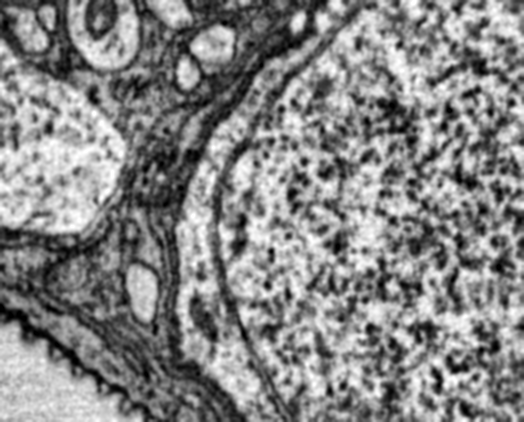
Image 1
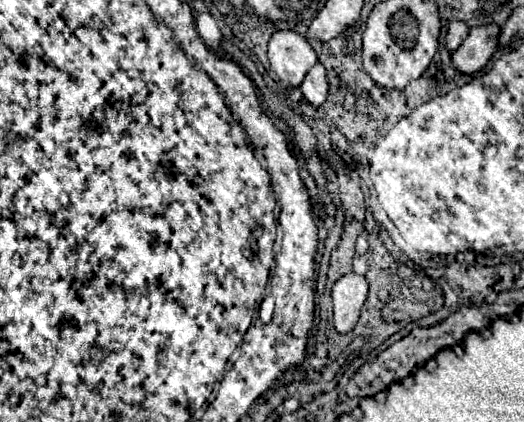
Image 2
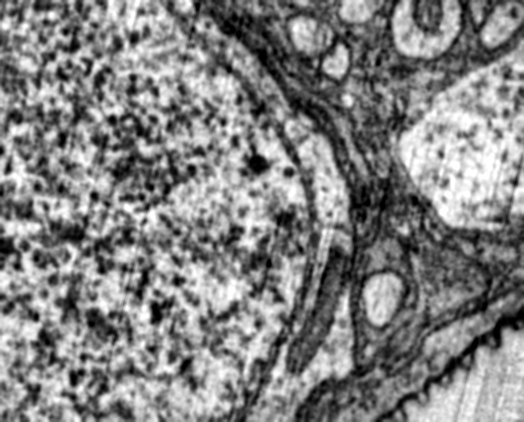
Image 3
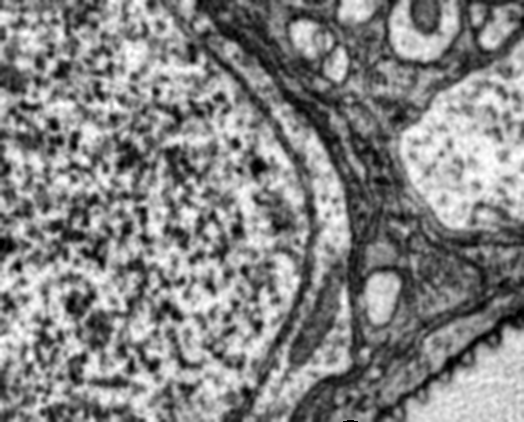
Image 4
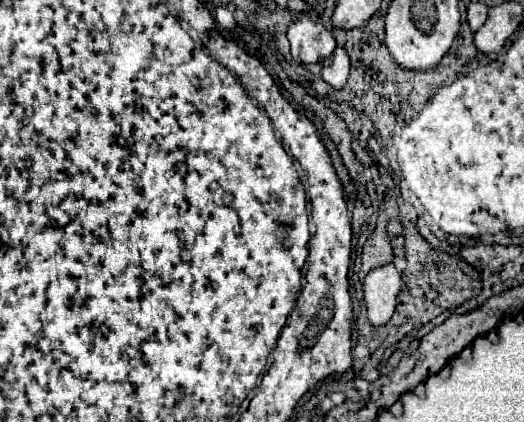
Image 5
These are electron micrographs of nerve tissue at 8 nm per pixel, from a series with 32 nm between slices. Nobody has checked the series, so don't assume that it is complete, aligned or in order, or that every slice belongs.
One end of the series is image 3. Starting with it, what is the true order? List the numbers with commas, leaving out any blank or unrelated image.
3, 4, 5, 1, 2

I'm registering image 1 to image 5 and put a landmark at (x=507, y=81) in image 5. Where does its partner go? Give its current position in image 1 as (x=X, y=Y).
(x=16, y=81)

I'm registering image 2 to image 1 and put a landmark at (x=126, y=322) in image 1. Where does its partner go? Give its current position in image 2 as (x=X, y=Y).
(x=362, y=333)

